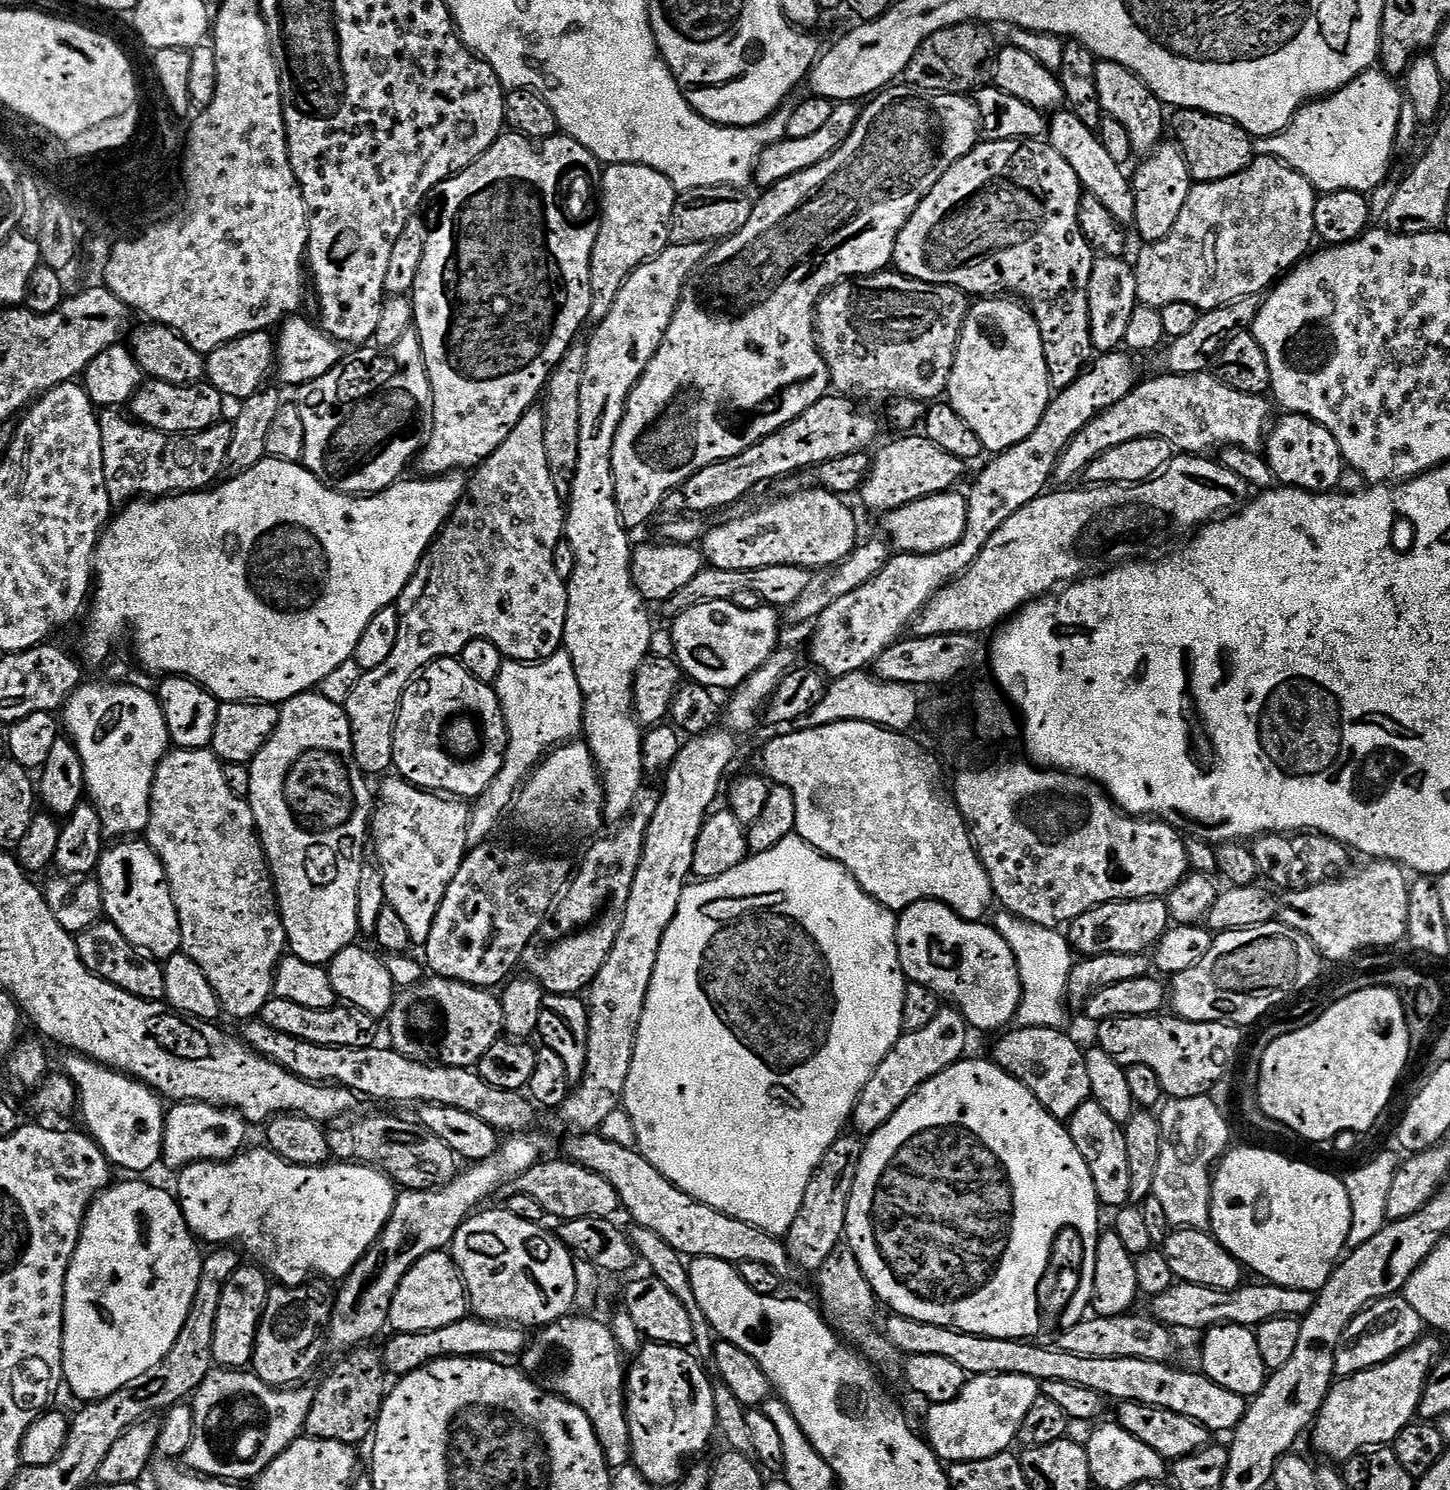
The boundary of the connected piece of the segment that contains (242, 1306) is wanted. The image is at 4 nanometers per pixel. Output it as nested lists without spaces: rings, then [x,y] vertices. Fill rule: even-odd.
[[[241,1266],[230,1274],[228,1281],[224,1283],[222,1290],[222,1302],[218,1302],[218,1318],[214,1322],[214,1361],[222,1368],[235,1368],[244,1370],[251,1365],[252,1355],[256,1346],[256,1335],[260,1319],[264,1313],[264,1307],[268,1301],[268,1289],[270,1287],[270,1277],[263,1268],[259,1266]]]

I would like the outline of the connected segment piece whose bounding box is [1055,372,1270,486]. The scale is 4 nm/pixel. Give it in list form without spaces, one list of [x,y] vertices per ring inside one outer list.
[[[1199,372],[1193,376],[1159,375],[1145,384],[1144,381],[1137,383],[1136,389],[1126,394],[1122,402],[1110,406],[1110,410],[1096,416],[1072,439],[1067,450],[1060,455],[1056,467],[1055,479],[1064,483],[1061,485],[1071,485],[1068,483],[1075,476],[1083,474],[1090,466],[1090,462],[1094,462],[1094,458],[1106,454],[1106,450],[1114,450],[1114,446],[1122,446],[1122,442],[1134,442],[1134,438],[1160,436],[1171,442],[1173,449],[1184,454],[1204,454],[1209,451],[1207,448],[1216,450],[1227,445],[1256,450],[1265,443],[1270,419],[1268,420],[1268,404],[1264,396],[1251,396],[1238,390],[1230,390],[1230,386],[1226,386],[1218,377],[1208,372]]]

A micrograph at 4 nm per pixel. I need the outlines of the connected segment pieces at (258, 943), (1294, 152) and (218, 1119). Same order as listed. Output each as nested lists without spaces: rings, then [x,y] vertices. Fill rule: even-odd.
[[[185,748],[183,750],[169,751],[159,768],[156,770],[156,785],[152,787],[152,801],[150,802],[150,822],[146,833],[146,843],[158,854],[158,858],[164,867],[164,873],[168,876],[168,885],[172,888],[174,906],[178,910],[180,919],[180,946],[182,951],[198,966],[202,966],[202,974],[206,974],[206,982],[214,986],[214,994],[218,994],[220,1007],[228,1012],[239,1022],[247,1022],[259,1017],[260,1012],[266,1006],[266,1002],[273,999],[276,990],[276,968],[286,955],[288,948],[288,935],[284,929],[284,923],[280,917],[280,905],[276,899],[276,886],[272,883],[272,870],[268,866],[268,859],[264,853],[264,847],[260,841],[260,833],[256,830],[254,814],[247,799],[236,796],[230,786],[226,786],[226,774],[224,764],[210,750],[203,748]]]
[[[1379,67],[1367,68],[1354,82],[1350,82],[1342,90],[1311,101],[1296,111],[1291,124],[1272,136],[1261,136],[1255,141],[1256,156],[1269,156],[1281,160],[1294,170],[1298,170],[1315,186],[1317,193],[1350,190],[1371,194],[1389,179],[1388,167],[1392,164],[1392,152],[1397,151],[1396,135],[1400,125],[1400,108],[1405,97],[1395,79]]]
[[[197,1100],[176,1102],[164,1118],[163,1167],[179,1170],[207,1160],[230,1160],[245,1151],[250,1125],[239,1112]]]

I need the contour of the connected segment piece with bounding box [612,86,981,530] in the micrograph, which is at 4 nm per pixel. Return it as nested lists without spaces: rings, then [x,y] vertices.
[[[889,86],[883,92],[877,92],[861,107],[860,117],[850,138],[846,138],[846,142],[842,142],[842,146],[834,150],[834,154],[818,162],[818,166],[810,166],[810,170],[802,170],[767,189],[763,193],[764,197],[753,203],[750,222],[746,222],[746,226],[742,226],[742,230],[738,230],[738,234],[734,234],[729,240],[719,241],[696,269],[690,286],[685,287],[662,346],[658,348],[630,394],[624,417],[618,426],[618,434],[614,438],[612,473],[616,479],[618,514],[625,528],[635,530],[642,527],[659,510],[660,503],[672,491],[673,495],[690,477],[698,474],[698,470],[742,454],[759,440],[765,440],[767,436],[810,410],[814,402],[829,395],[828,367],[816,339],[816,306],[820,303],[821,296],[841,280],[853,276],[873,276],[876,272],[885,271],[892,264],[894,246],[902,226],[906,226],[914,210],[918,210],[922,198],[930,194],[934,182],[938,182],[938,178],[942,178],[942,174],[946,174],[946,170],[950,170],[950,166],[954,166],[958,158],[970,154],[970,150],[974,150],[981,139],[980,115],[975,99],[954,92],[923,92],[920,88],[911,86],[896,87],[900,86]]]

